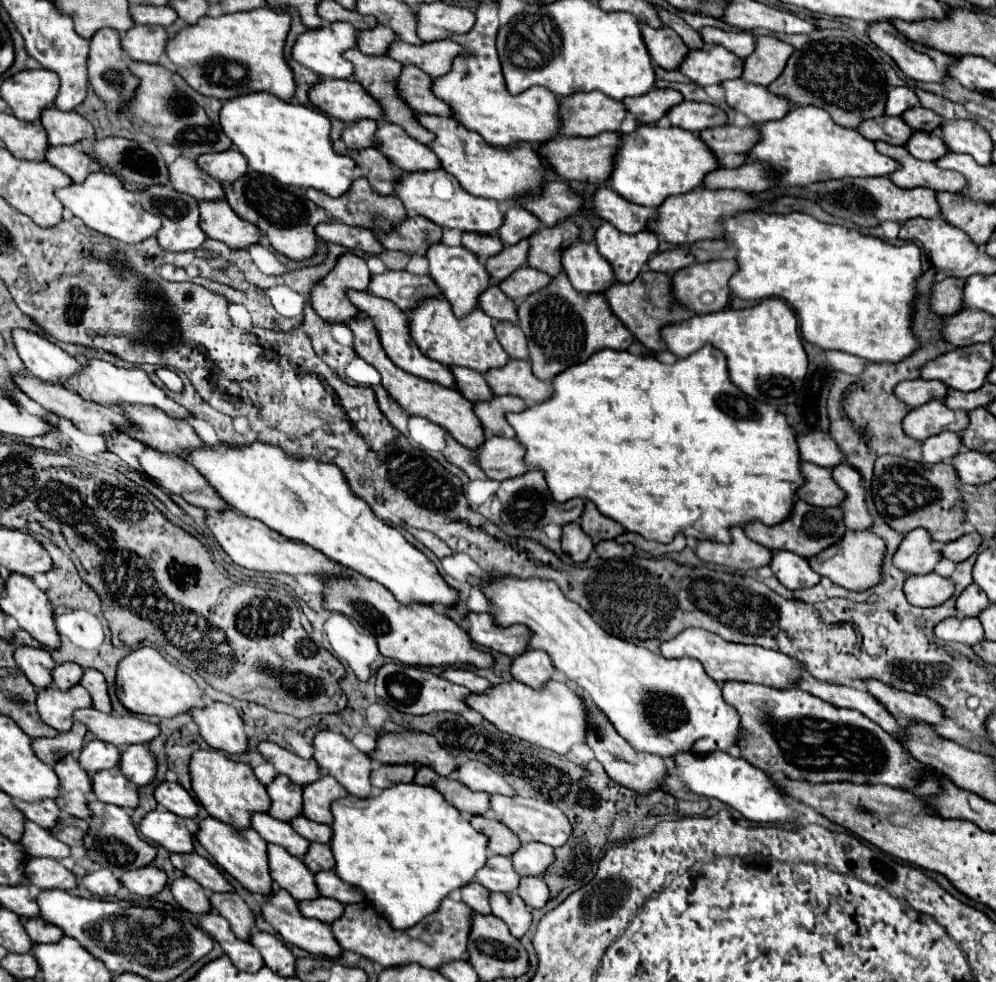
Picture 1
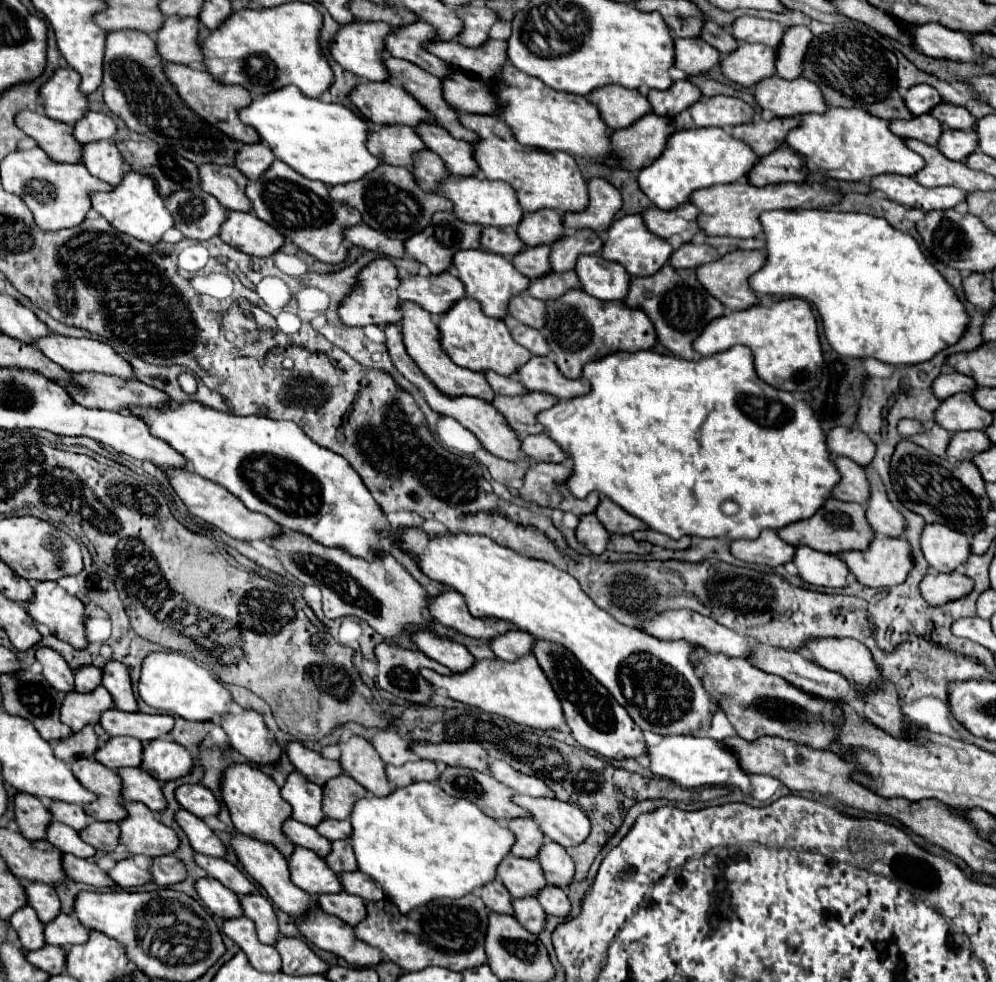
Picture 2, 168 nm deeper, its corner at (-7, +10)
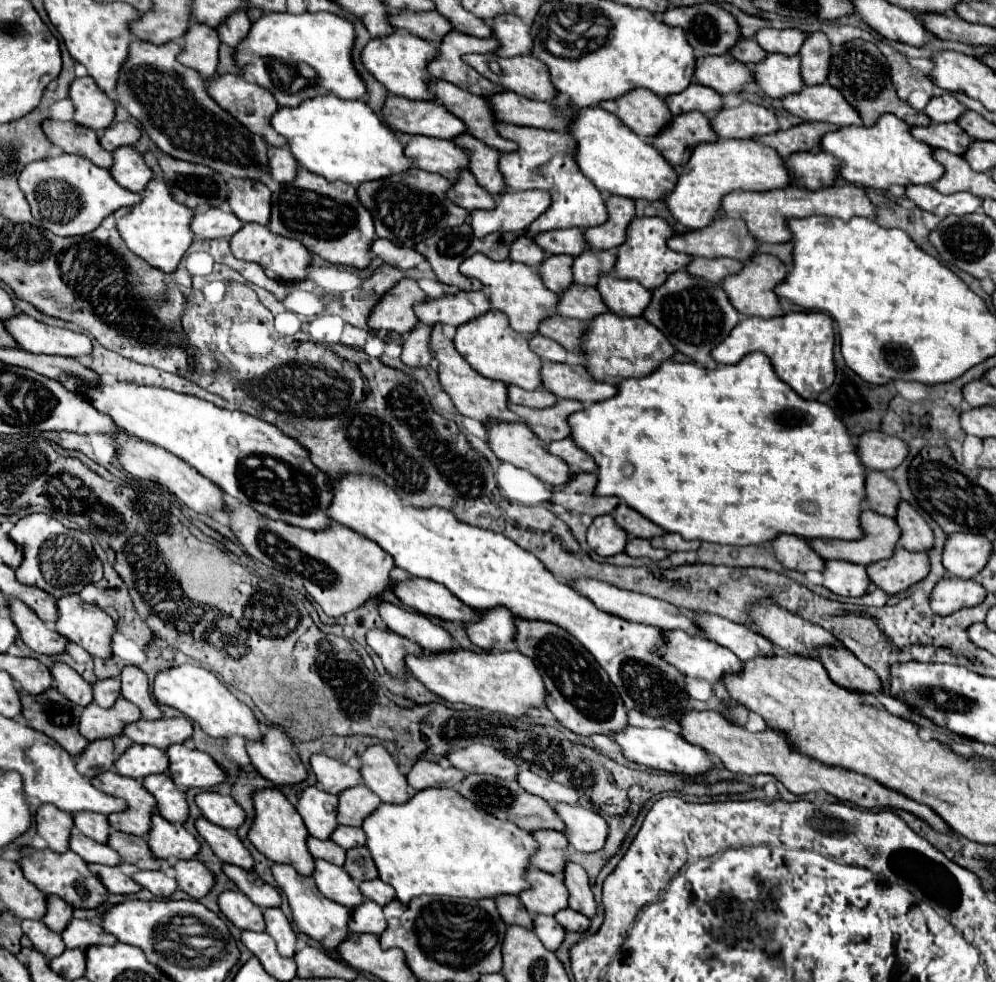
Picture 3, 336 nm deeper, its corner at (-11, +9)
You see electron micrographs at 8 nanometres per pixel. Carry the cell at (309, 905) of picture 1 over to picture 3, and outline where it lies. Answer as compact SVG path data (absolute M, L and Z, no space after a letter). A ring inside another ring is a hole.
M365 899L359 907L353 907L351 909L349 931L353 931L353 933L381 935L385 927L387 927L387 921L383 917L381 907L375 901L367 901Z

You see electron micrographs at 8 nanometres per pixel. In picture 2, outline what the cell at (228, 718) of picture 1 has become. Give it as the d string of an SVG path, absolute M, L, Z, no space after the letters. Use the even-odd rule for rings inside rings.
M255 710L233 712L221 718L221 728L227 732L231 746L253 764L277 764L281 748L269 734L263 716Z

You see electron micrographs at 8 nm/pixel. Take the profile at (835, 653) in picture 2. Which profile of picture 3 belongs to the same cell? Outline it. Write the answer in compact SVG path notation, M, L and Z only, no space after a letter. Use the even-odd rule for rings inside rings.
M755 603L751 609L751 617L755 621L755 627L761 635L765 635L767 639L771 639L777 647L785 649L791 655L803 655L803 657L819 657L819 647L827 647L827 643L835 643L837 647L843 645L839 643L839 639L835 639L835 635L831 635L829 631L825 631L819 625L813 625L793 613L787 613L785 609L773 605L773 603Z

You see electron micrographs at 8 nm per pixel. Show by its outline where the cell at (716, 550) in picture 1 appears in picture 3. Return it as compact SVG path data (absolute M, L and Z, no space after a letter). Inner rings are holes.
M797 535L775 537L769 541L769 549L785 569L795 569L801 573L823 569L823 559L805 543L805 539L799 539Z

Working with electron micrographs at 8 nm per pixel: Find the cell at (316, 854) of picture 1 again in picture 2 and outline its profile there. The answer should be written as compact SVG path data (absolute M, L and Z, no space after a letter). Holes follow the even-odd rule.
M347 840L333 842L333 850L325 860L329 862L329 868L337 874L357 870L357 860L355 860L355 854L353 854L351 844Z

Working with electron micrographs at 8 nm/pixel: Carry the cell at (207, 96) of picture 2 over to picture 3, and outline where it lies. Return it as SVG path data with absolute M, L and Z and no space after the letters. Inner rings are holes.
M217 75L217 77L211 77L205 81L207 83L207 93L211 95L211 99L215 99L215 103L223 109L227 109L235 119L239 119L239 123L243 123L243 127L247 127L251 133L263 137L269 145L273 147L281 147L285 141L285 137L279 137L273 127L269 125L269 119L271 115L275 113L275 109L279 107L273 99L273 95L269 91L265 91L263 87L255 85L255 83L249 83L247 79L243 79L243 75Z

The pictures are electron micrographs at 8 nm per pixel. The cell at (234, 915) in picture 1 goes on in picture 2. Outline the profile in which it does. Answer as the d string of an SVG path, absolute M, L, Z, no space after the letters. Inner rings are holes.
M249 894L249 896L241 898L241 906L243 906L245 916L255 922L259 940L263 944L275 946L275 942L279 938L279 924L277 924L273 904L267 898L263 898L261 894Z

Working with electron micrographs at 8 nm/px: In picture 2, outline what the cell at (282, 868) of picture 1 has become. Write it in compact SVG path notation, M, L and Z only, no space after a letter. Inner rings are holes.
M297 846L287 862L289 862L293 884L305 890L307 894L311 896L337 894L343 890L339 876L313 850L305 850Z

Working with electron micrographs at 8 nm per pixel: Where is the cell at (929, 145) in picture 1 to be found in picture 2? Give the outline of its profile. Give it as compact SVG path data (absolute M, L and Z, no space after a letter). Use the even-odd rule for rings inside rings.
M945 130L937 146L947 158L963 162L977 150L977 134L973 130Z

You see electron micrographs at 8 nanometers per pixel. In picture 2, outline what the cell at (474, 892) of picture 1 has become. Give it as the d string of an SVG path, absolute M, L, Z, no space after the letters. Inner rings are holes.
M495 880L491 882L491 886L483 886L481 890L481 900L485 902L485 906L491 910L491 912L497 912L497 914L509 914L513 916L513 906L511 906L511 894L507 892L507 888Z

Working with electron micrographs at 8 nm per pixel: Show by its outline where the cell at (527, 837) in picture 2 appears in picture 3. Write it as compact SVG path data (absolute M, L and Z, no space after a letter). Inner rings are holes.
M539 829L539 831L533 831L531 835L535 835L539 843L539 851L531 855L531 865L547 873L563 873L565 859L561 851L567 847L565 835L553 829Z

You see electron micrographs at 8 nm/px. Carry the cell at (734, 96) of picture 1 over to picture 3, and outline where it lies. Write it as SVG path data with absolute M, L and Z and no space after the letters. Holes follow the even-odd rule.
M827 83L807 85L795 95L785 95L781 103L791 115L803 121L825 121L837 127L863 123L859 113L843 99L843 95Z

